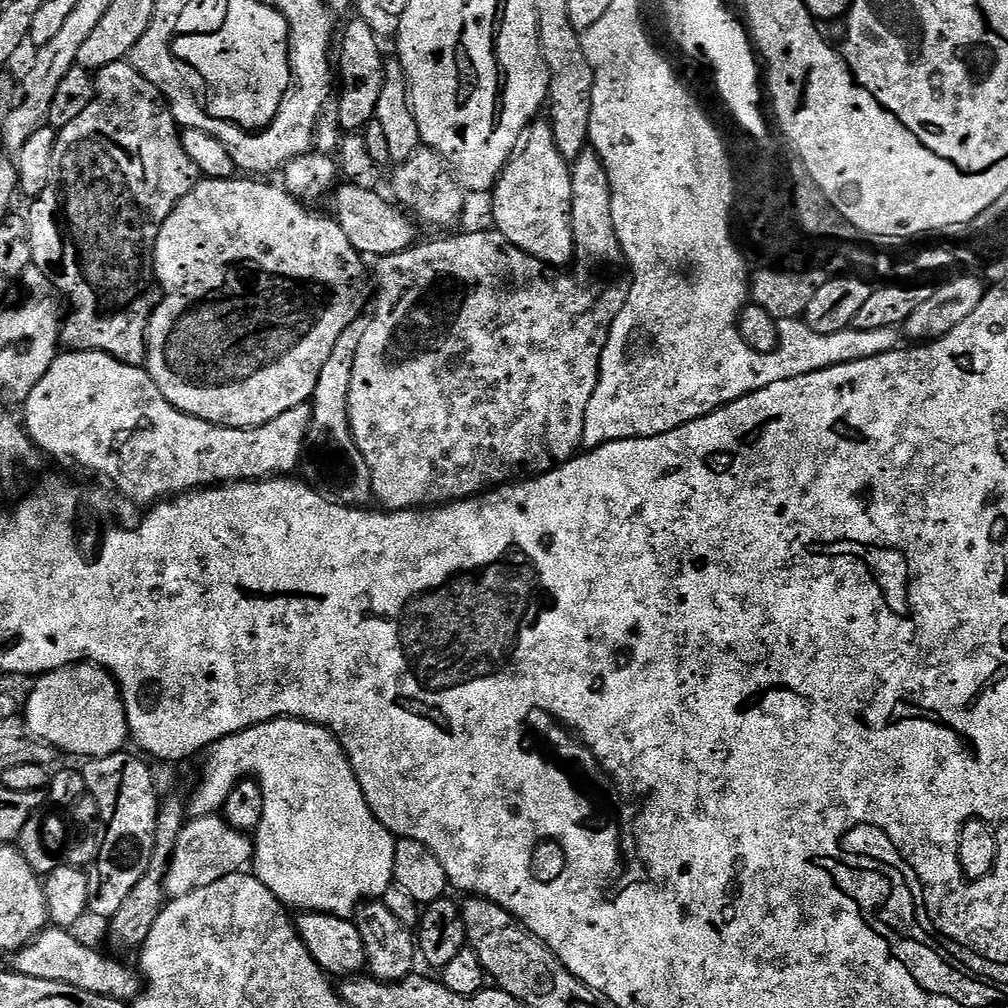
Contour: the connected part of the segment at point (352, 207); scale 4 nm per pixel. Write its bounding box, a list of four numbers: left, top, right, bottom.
[331,182,417,258]

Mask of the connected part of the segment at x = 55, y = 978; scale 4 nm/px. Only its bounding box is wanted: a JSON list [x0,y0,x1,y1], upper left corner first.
[11,928,142,1002]

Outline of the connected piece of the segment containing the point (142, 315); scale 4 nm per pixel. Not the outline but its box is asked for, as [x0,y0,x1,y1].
[26,59,202,366]

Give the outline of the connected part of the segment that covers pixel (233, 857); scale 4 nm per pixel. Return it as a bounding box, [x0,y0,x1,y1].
[164,814,253,900]

